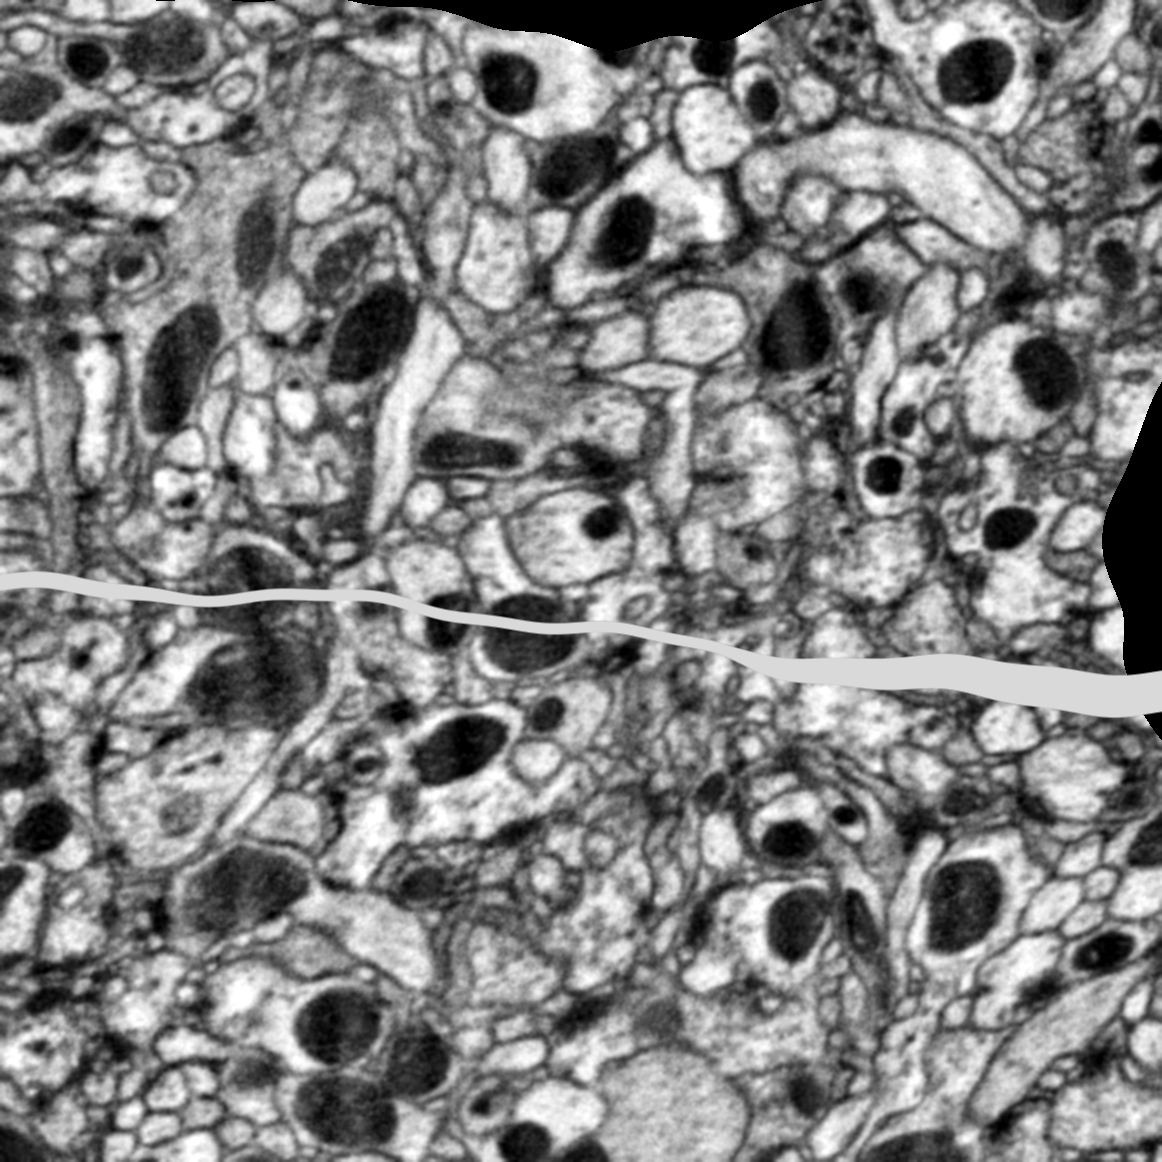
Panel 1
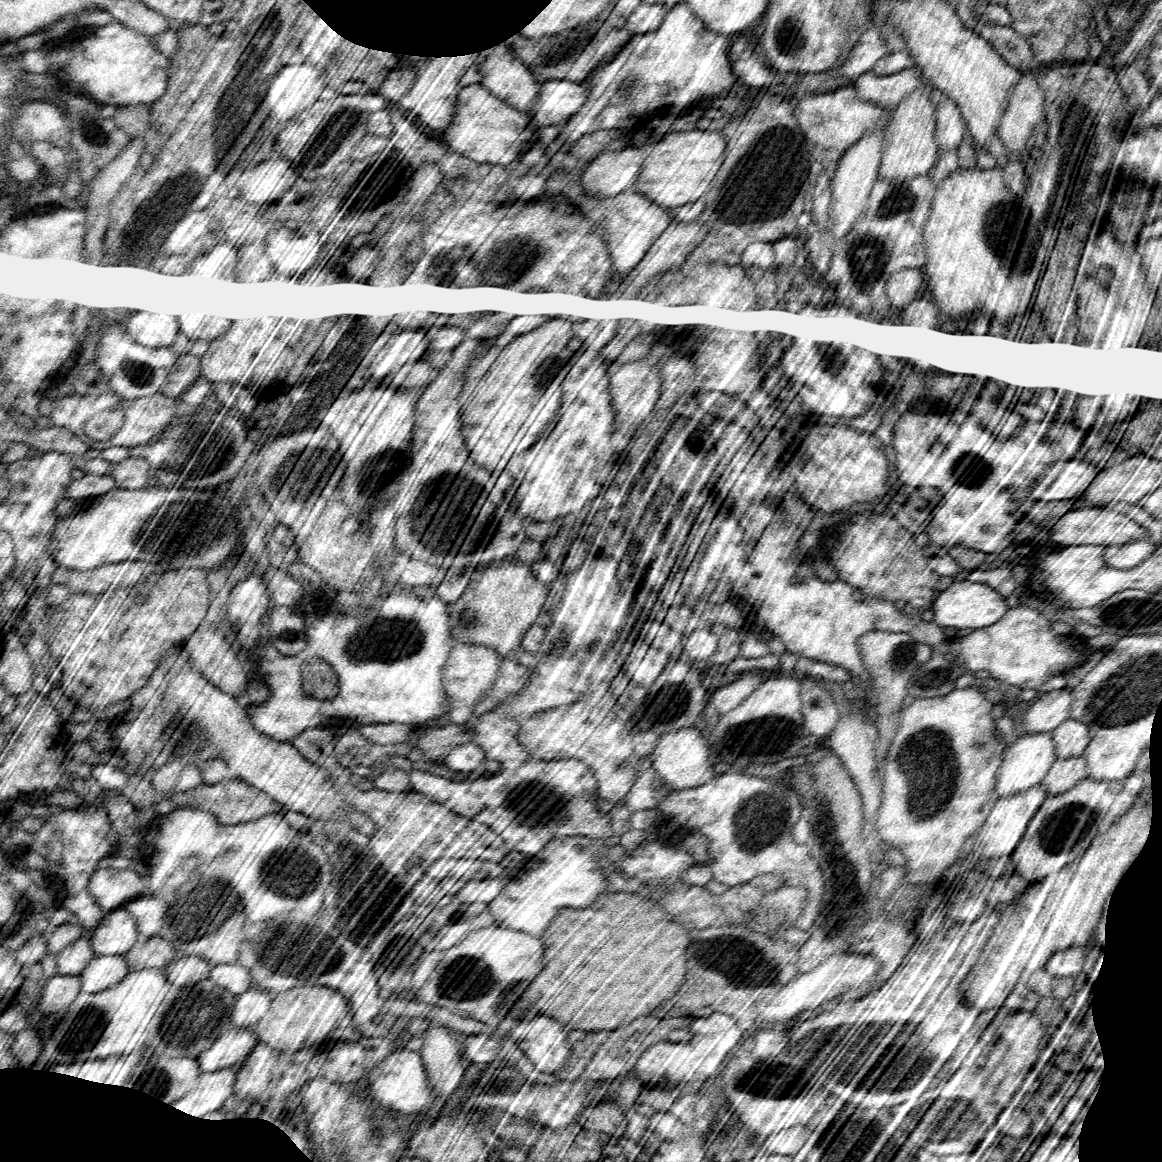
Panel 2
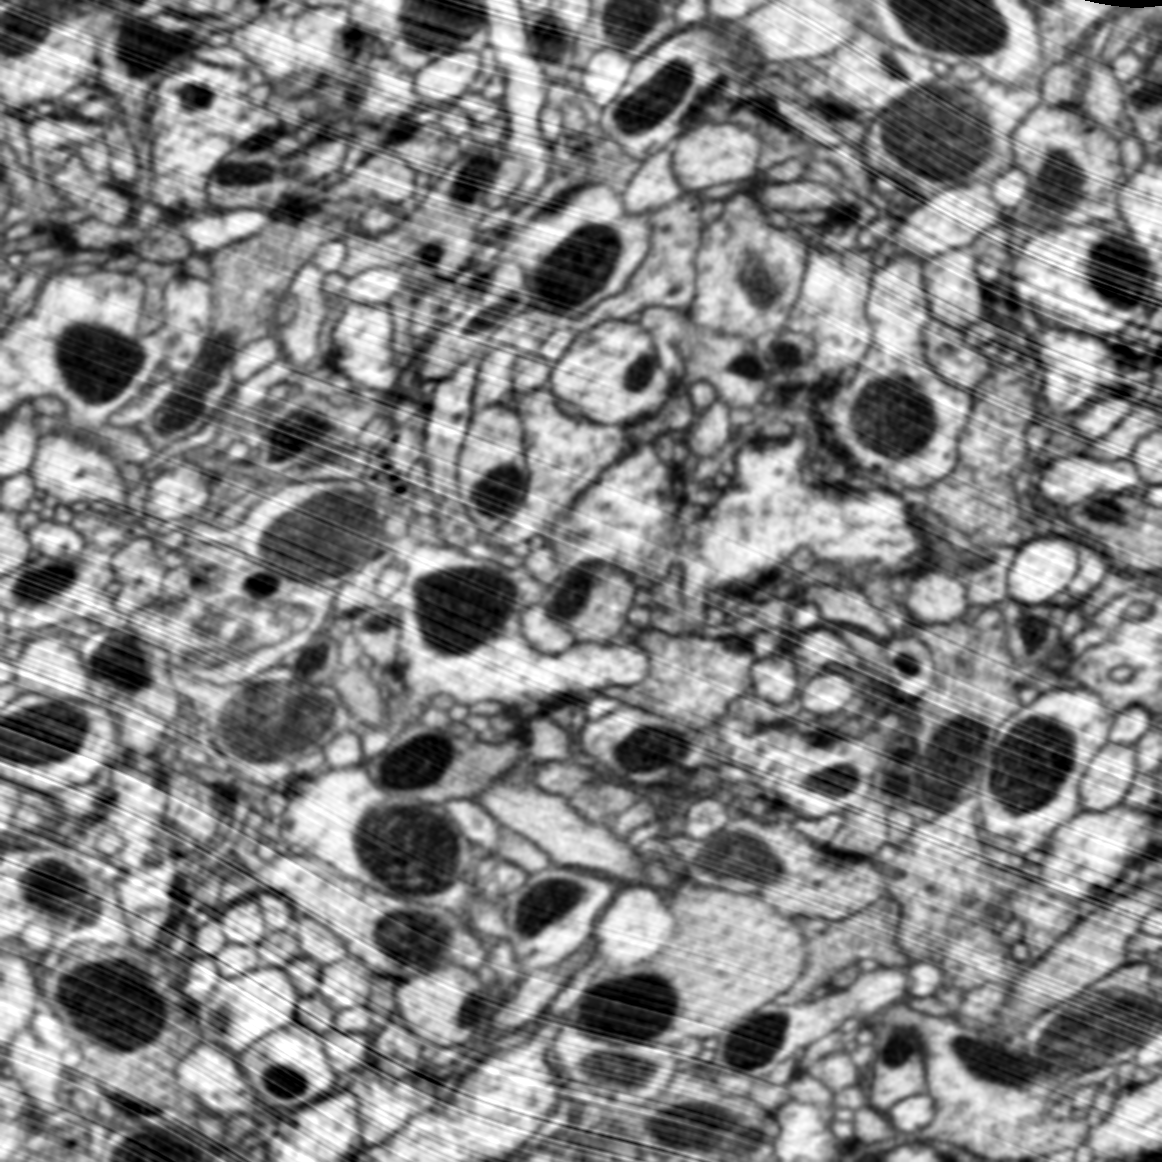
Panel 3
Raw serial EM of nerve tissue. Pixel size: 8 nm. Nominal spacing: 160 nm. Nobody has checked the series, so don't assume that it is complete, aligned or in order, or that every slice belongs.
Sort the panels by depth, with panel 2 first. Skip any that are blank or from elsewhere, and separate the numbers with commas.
2, 1, 3

